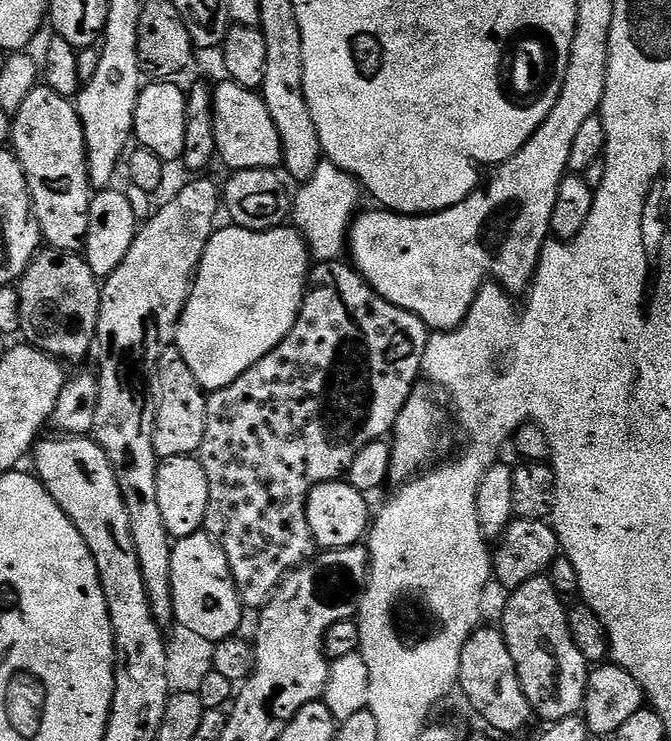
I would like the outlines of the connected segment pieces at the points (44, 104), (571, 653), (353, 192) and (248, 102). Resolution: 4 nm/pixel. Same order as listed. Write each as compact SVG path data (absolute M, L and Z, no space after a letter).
M37 86L12 116L10 148L24 168L28 194L32 198L32 214L40 227L43 243L49 249L79 253L83 249L87 228L90 226L94 189L88 177L88 151L84 145L84 131L75 103L48 87Z
M547 575L530 578L530 582L511 589L509 596L504 604L502 631L533 713L544 722L577 715L584 707L590 665L574 646L565 601Z
M322 162L311 178L303 181L299 188L300 193L295 193L292 201L290 220L300 237L308 243L311 259L316 262L340 260L349 247L348 234L361 207L362 189L358 181L338 166Z
M225 79L223 83L215 85L212 94L214 138L219 163L237 172L255 168L279 169L284 151L278 138L278 126L274 126L274 118L270 118L270 110L266 110L263 95L259 91L238 86L230 79Z

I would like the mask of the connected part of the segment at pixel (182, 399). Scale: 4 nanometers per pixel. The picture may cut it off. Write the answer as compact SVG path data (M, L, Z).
M175 346L166 349L158 365L156 385L156 429L154 430L154 450L160 460L175 456L191 456L199 453L206 430L206 393L199 382L190 374L190 366L182 358Z

